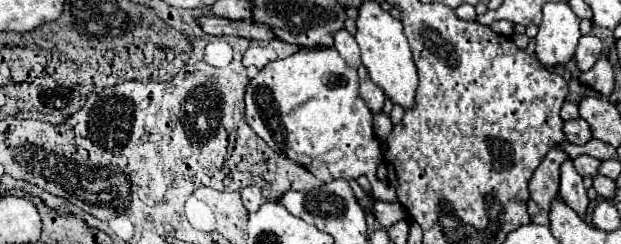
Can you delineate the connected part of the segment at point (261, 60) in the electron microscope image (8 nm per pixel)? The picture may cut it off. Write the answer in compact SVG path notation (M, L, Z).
M251 45L247 51L245 51L245 55L243 55L243 59L241 59L241 63L245 65L245 67L257 67L257 69L263 69L267 63L271 63L271 61L275 61L277 59L277 53L269 47L269 45Z

